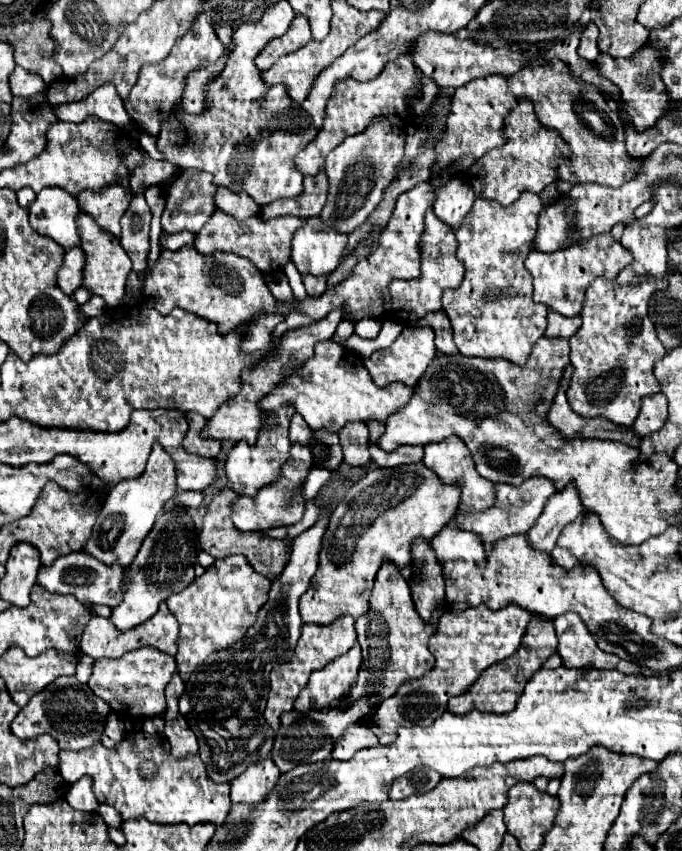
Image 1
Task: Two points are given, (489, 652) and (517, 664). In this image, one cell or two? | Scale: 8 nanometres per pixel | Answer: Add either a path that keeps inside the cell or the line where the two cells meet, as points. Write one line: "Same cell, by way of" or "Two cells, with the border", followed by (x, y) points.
Two cells, with the border (470, 687), (479, 678), (483, 670), (517, 653), (521, 640), (527, 633), (529, 626)

